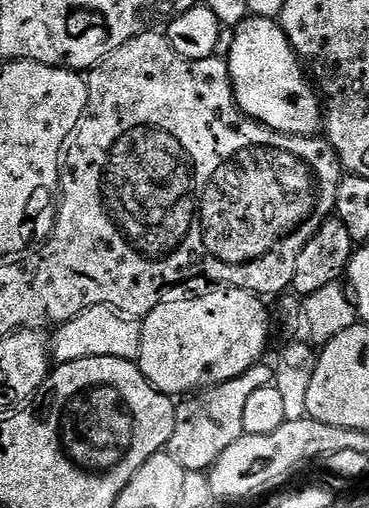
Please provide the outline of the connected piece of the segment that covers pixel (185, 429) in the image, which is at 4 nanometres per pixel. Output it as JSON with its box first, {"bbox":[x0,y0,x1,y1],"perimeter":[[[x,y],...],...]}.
{"bbox":[167,362,275,473],"perimeter":[[[268,362],[256,363],[247,373],[243,373],[237,379],[226,383],[220,383],[214,387],[206,387],[188,397],[182,398],[176,404],[175,433],[171,433],[171,441],[167,453],[183,465],[186,473],[193,471],[208,472],[214,461],[235,441],[245,434],[243,429],[243,408],[251,393],[270,386],[275,379],[275,371]]]}

